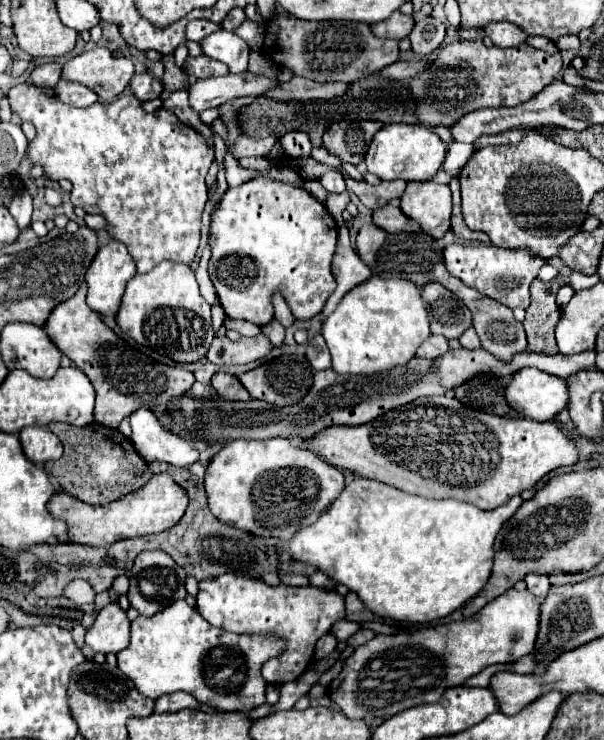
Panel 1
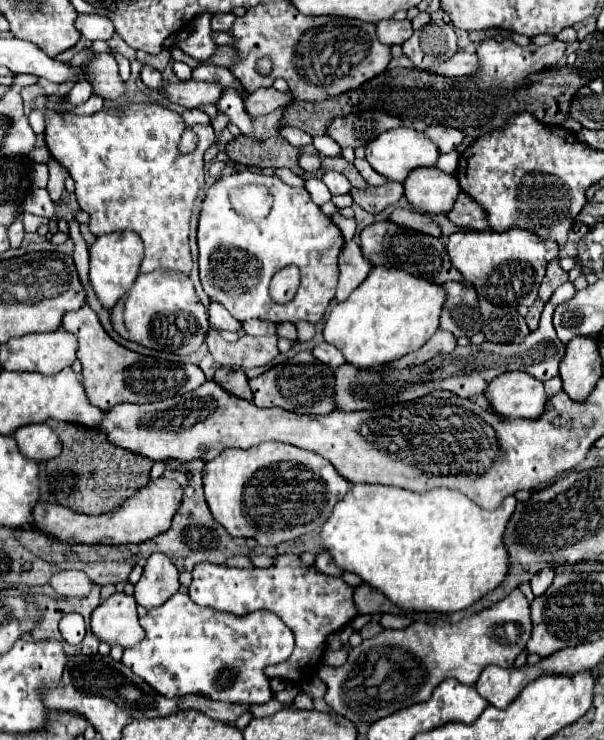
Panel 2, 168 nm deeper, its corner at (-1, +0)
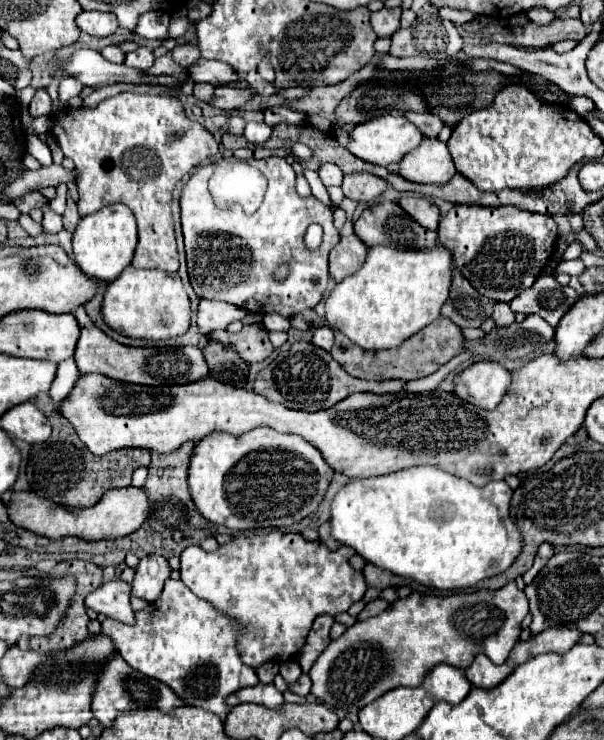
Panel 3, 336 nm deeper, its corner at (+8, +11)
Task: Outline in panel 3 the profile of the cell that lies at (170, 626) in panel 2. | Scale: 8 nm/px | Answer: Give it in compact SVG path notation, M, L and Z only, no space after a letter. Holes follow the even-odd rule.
M168 578L160 598L136 612L132 626L106 618L102 634L112 638L116 652L132 668L168 684L186 706L210 710L222 720L228 716L226 698L258 682L254 668L248 668L238 656L232 620L214 610L206 600L194 596L180 580Z

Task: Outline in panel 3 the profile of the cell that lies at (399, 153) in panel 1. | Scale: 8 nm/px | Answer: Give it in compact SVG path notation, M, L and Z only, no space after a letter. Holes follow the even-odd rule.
M386 114L386 116L378 116L378 118L372 118L372 120L366 120L364 124L356 124L350 132L350 142L348 142L348 150L364 160L364 162L370 162L370 164L378 164L378 166L388 166L392 162L400 162L410 150L414 150L420 142L422 142L422 134L420 130L410 124L404 116L392 116L392 114Z

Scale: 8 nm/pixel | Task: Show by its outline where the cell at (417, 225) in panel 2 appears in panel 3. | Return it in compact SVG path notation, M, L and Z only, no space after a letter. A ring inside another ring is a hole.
M400 198L400 206L424 228L436 230L440 222L440 210L436 204L432 204L426 198Z

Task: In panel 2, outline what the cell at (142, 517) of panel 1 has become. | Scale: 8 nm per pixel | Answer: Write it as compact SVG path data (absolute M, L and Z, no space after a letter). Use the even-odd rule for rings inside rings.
M159 477L159 479L151 479L143 489L139 489L131 499L127 499L125 505L97 517L77 513L59 503L39 501L33 509L33 525L41 533L47 533L49 537L55 537L63 543L105 543L105 545L143 543L147 539L165 533L171 527L173 515L181 507L181 499L183 499L181 485L173 479Z

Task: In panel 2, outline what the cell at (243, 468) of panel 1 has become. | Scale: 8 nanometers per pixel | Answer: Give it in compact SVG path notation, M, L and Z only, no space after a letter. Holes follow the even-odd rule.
M261 443L249 449L225 449L219 457L205 463L203 487L207 505L217 523L221 523L233 537L251 537L259 545L279 545L283 541L297 539L309 531L315 531L329 519L335 503L349 491L349 481L337 473L337 469L315 455L287 443Z

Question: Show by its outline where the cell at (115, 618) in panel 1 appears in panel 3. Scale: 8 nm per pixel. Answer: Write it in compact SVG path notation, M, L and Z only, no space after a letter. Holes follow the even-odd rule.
M120 578L98 586L88 594L86 606L98 614L120 620L124 624L134 624L134 610L130 606L130 590L132 586Z

